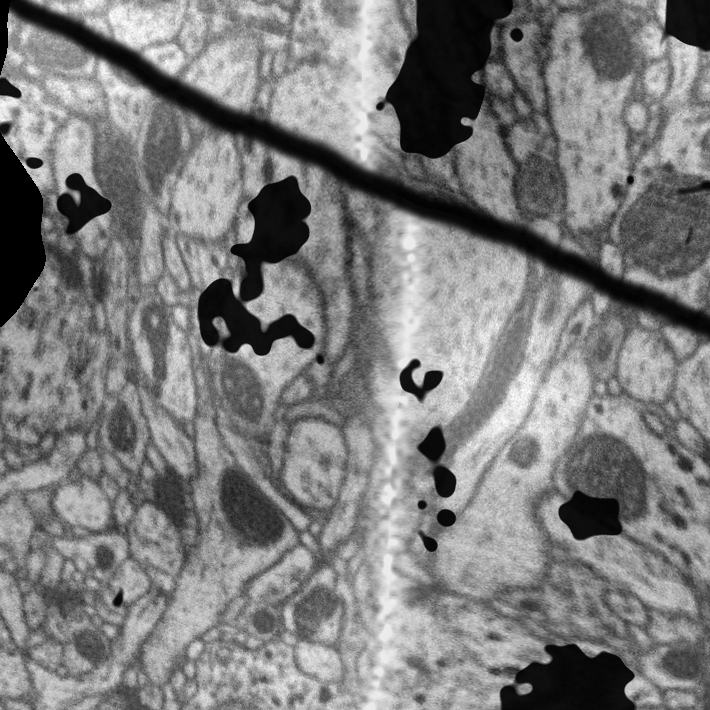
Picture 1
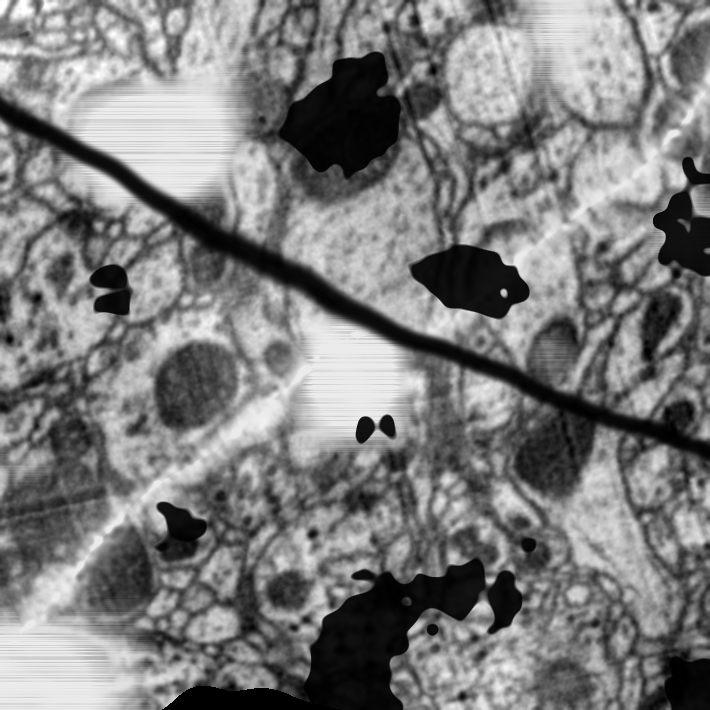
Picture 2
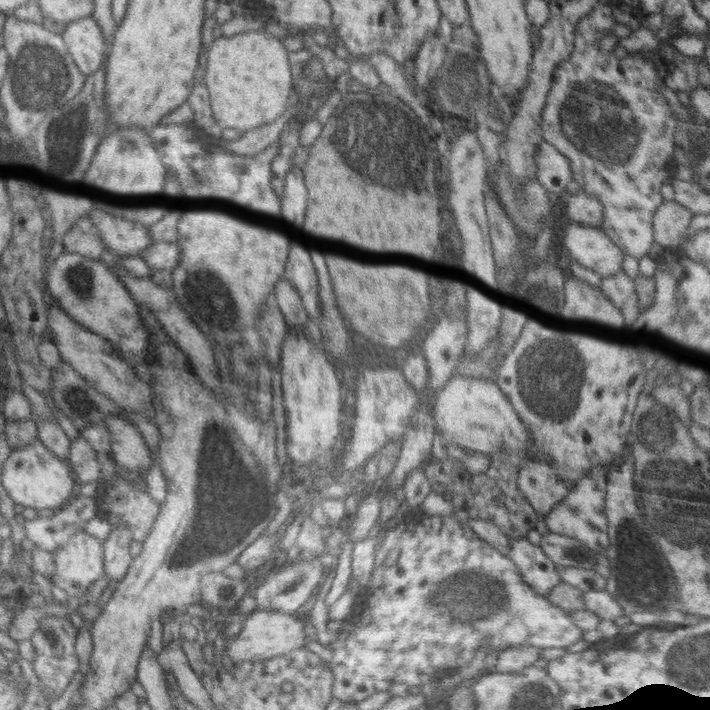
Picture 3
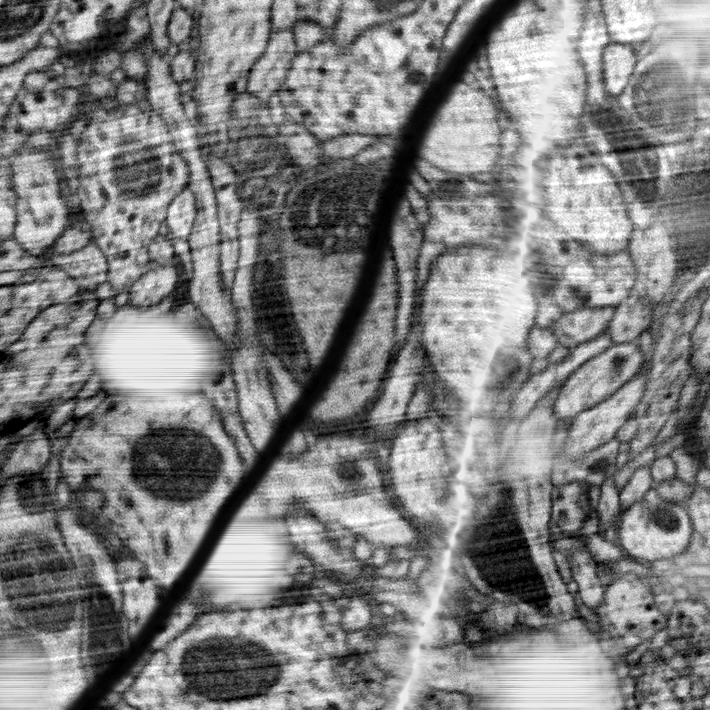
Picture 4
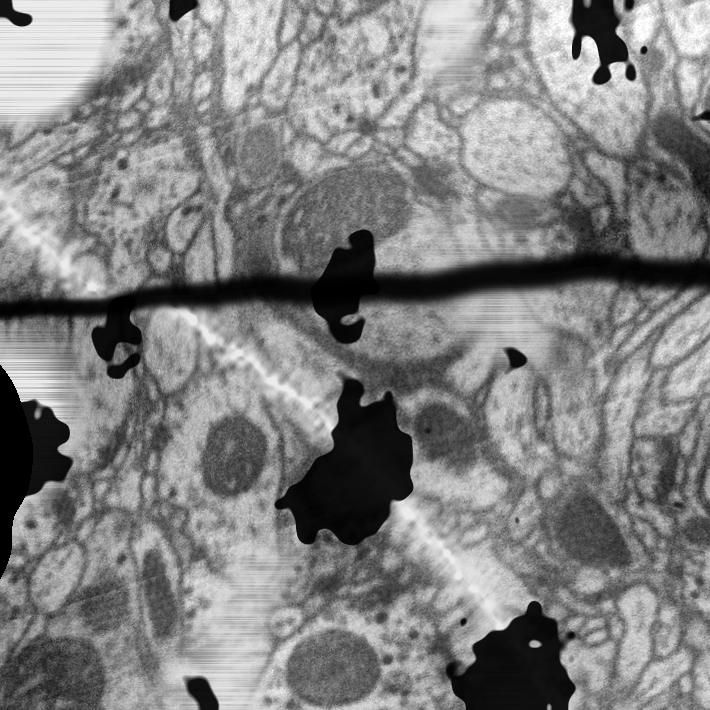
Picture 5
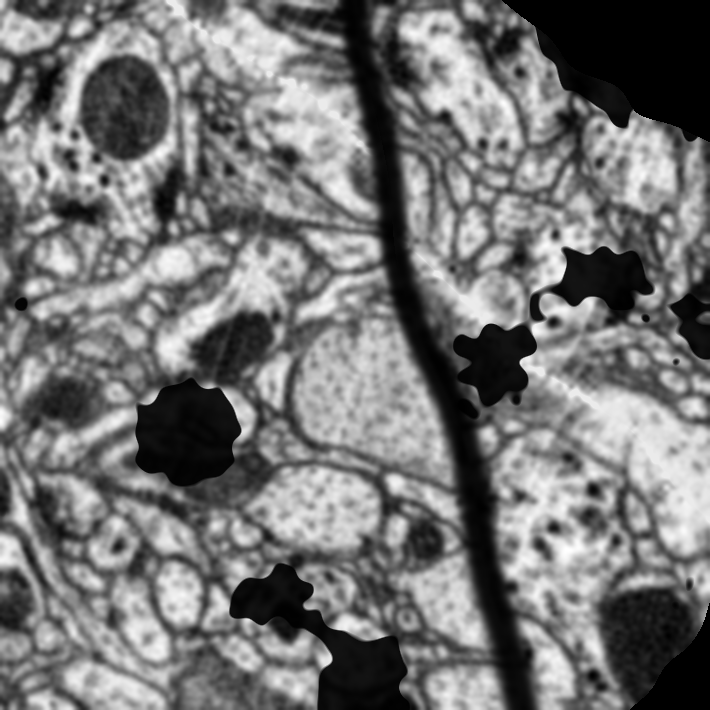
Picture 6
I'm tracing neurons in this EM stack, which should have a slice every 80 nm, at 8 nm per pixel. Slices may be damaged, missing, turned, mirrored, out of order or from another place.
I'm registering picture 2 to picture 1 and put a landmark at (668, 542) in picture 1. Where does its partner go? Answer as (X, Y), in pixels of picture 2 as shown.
(149, 449)

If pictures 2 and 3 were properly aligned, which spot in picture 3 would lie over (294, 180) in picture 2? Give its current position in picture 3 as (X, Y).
(425, 163)

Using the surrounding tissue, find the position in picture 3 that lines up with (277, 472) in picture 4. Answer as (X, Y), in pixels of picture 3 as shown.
(434, 399)

